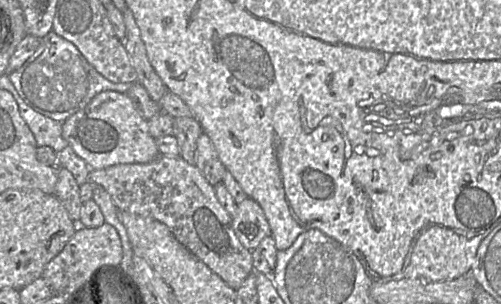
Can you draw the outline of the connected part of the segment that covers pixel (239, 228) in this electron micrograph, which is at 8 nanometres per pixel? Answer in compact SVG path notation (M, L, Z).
M250 197L237 205L231 226L240 243L249 251L255 250L262 239L271 235L263 209Z

